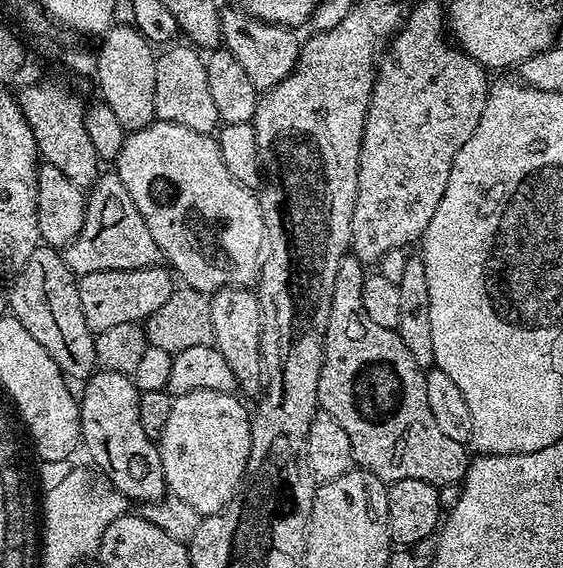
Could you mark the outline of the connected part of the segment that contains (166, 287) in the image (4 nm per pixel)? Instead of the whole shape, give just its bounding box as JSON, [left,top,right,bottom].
[78,265,176,332]

